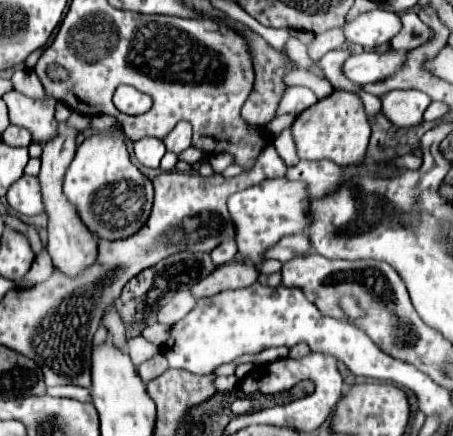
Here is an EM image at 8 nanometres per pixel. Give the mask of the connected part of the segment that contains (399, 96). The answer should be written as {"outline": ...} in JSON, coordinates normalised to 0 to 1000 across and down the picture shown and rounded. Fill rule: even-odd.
{"outline":[[[863,206],[841,220],[845,261],[885,294],[921,289],[947,239],[951,225],[929,206]]]}

